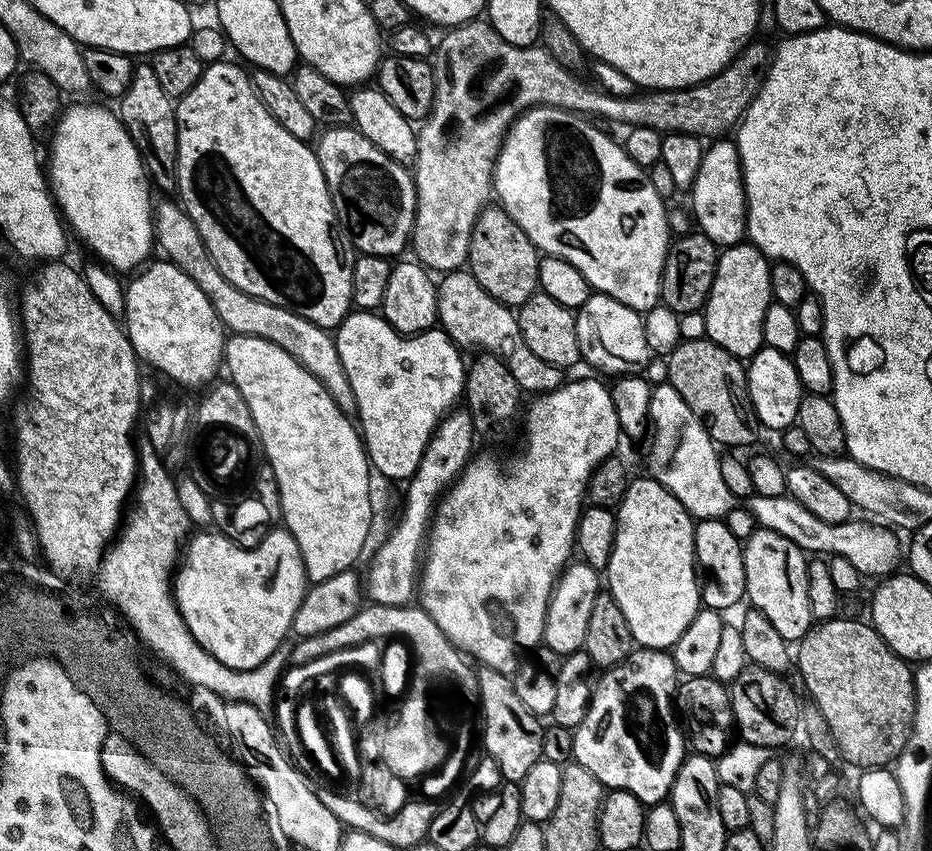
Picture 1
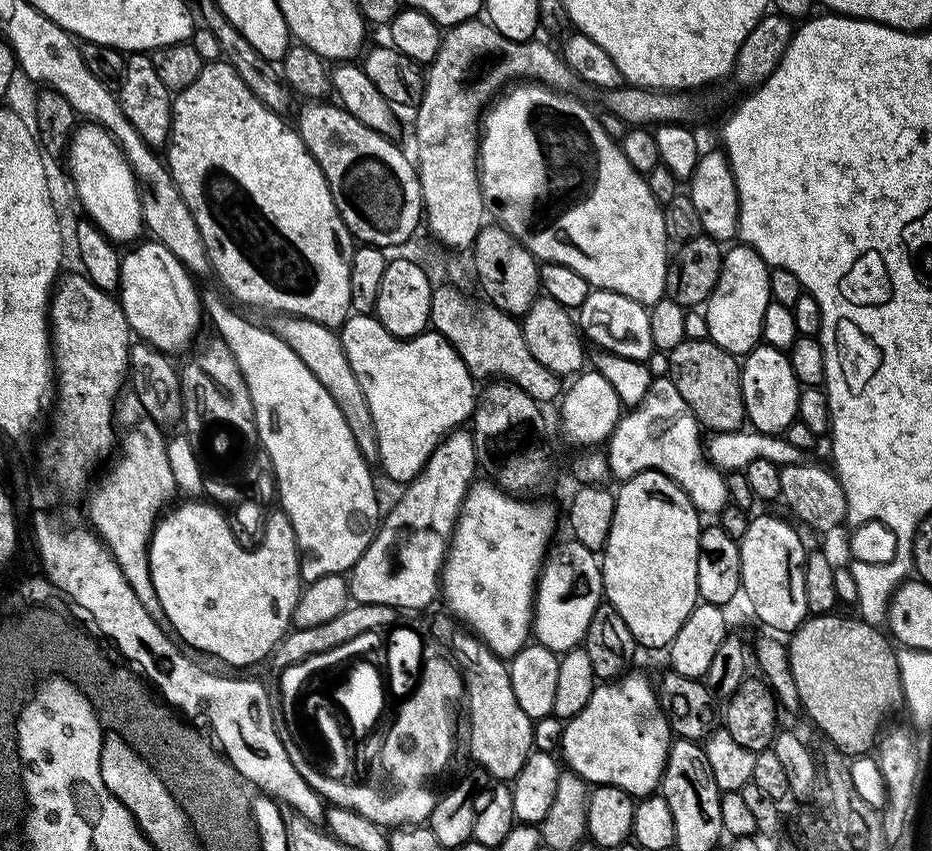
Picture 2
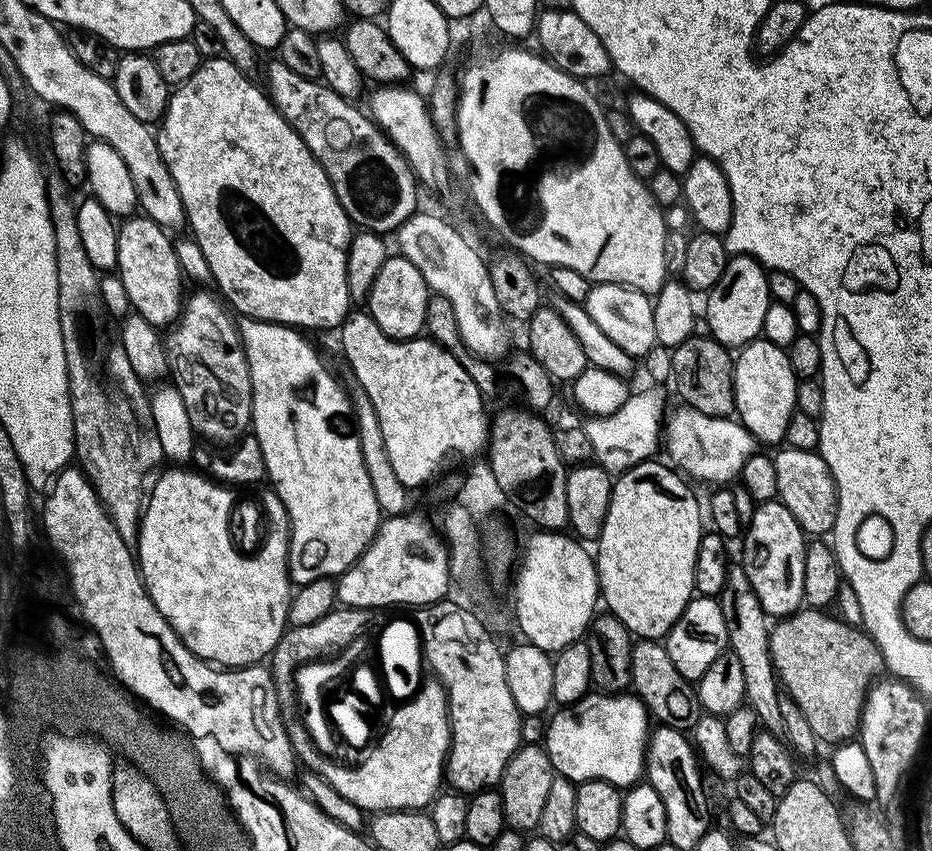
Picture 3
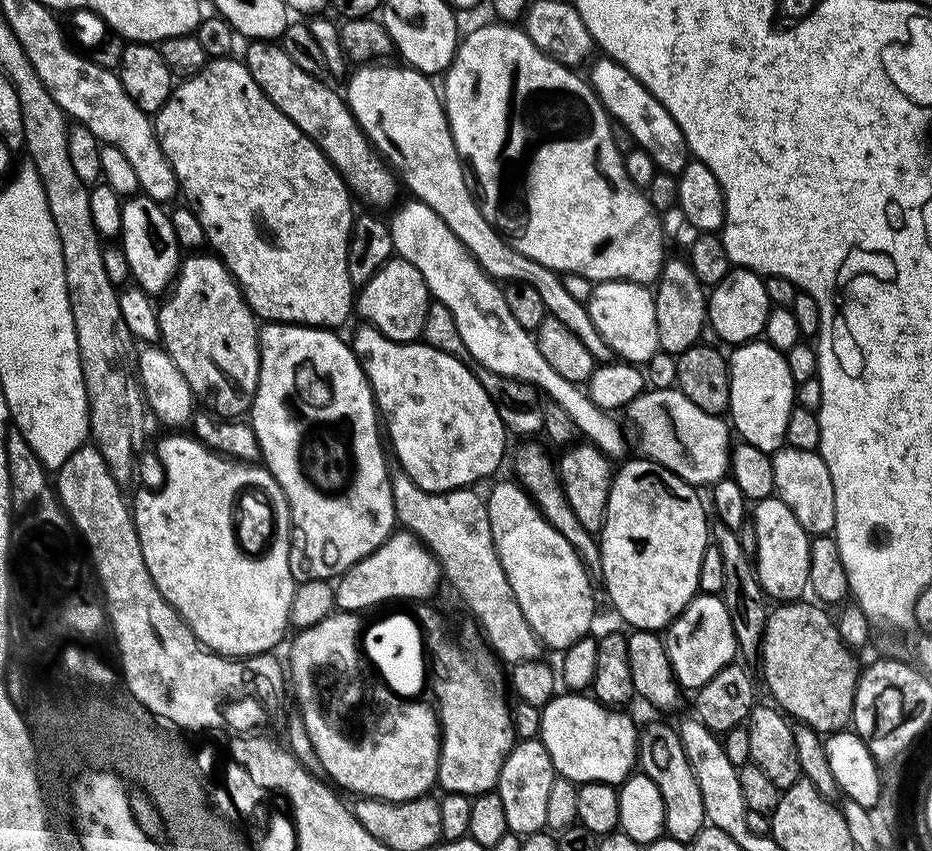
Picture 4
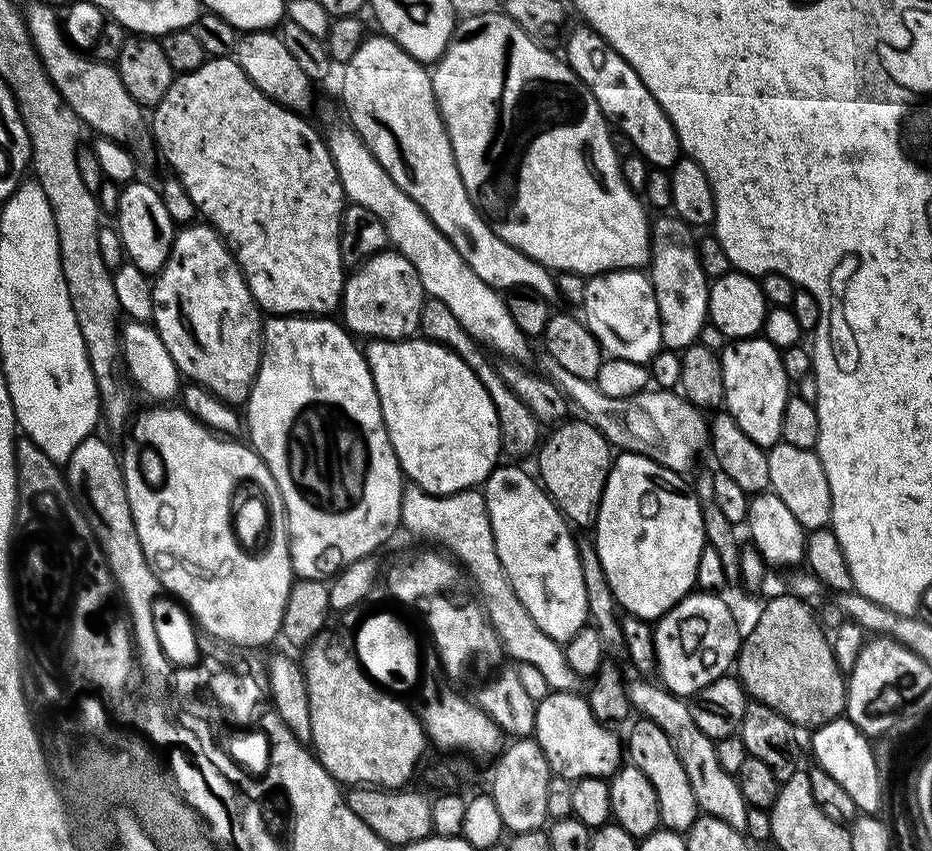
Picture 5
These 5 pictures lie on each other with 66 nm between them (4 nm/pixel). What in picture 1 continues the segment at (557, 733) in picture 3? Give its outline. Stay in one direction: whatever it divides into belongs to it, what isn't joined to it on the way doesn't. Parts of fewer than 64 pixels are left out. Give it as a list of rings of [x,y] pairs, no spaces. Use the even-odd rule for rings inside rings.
[[[634,650],[620,664],[607,669],[603,673],[604,676],[595,681],[592,690],[592,704],[588,707],[588,713],[582,723],[572,733],[573,738],[573,754],[572,760],[577,764],[586,766],[586,770],[590,770],[590,774],[594,774],[594,778],[598,778],[603,782],[605,789],[615,790],[621,788],[630,794],[634,794],[641,800],[645,806],[651,806],[667,801],[669,799],[672,783],[678,774],[678,770],[684,764],[686,755],[686,733],[682,727],[681,721],[678,719],[678,713],[674,707],[674,697],[678,687],[678,673],[676,664],[672,661],[671,655],[664,650]]]

